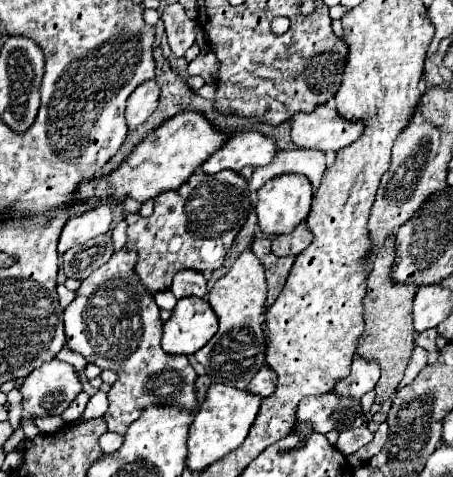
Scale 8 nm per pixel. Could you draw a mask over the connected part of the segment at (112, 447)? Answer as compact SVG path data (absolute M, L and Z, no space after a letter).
M108 431L100 437L99 444L104 453L114 453L120 449L123 440L122 435Z

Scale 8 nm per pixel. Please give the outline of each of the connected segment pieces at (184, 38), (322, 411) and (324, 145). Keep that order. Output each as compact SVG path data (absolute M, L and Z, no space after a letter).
M172 3L162 11L162 21L164 21L164 29L168 35L168 43L170 49L176 57L184 57L186 49L194 45L196 33L200 29L198 21L188 19L184 7L180 3Z
M334 393L308 397L298 405L298 421L310 423L316 433L328 433L332 429L346 431L360 427L362 403L358 399L340 397Z
M320 105L312 113L296 113L292 117L292 143L304 149L340 151L352 145L364 131L364 123L346 121L328 105Z

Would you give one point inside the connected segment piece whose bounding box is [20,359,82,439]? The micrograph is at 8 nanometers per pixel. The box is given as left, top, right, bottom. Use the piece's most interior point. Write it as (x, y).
(48, 390)

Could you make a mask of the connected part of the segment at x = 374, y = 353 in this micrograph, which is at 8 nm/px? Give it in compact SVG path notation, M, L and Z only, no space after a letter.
M390 235L384 245L378 249L374 261L372 261L372 271L368 277L368 293L364 297L364 307L366 307L366 329L358 341L358 357L366 357L366 359L376 359L382 367L382 377L376 385L376 400L371 406L370 416L374 415L381 409L382 403L386 399L390 399L408 365L408 359L412 355L412 347L414 347L414 327L412 327L412 299L418 291L416 285L402 285L402 283L392 283L390 271L394 267L394 235Z

